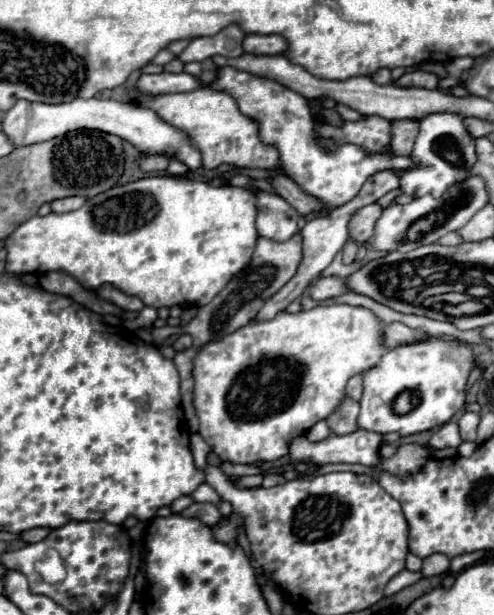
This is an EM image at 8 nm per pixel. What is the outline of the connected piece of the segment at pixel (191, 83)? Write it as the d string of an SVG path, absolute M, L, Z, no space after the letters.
M158 73L158 75L142 75L138 81L140 93L160 95L160 93L178 93L178 91L194 91L202 87L198 77L188 73Z

